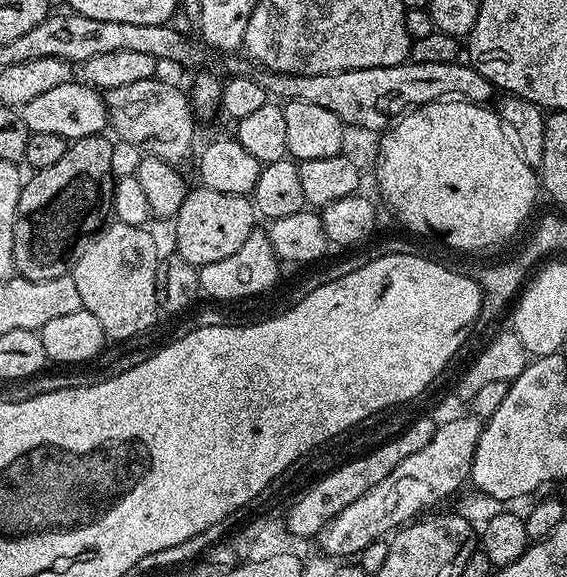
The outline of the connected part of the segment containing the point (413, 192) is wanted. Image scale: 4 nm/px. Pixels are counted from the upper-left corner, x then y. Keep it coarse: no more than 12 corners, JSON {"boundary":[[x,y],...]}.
{"boundary":[[448,98],[379,137],[415,232],[491,248],[541,192],[490,107]]}

